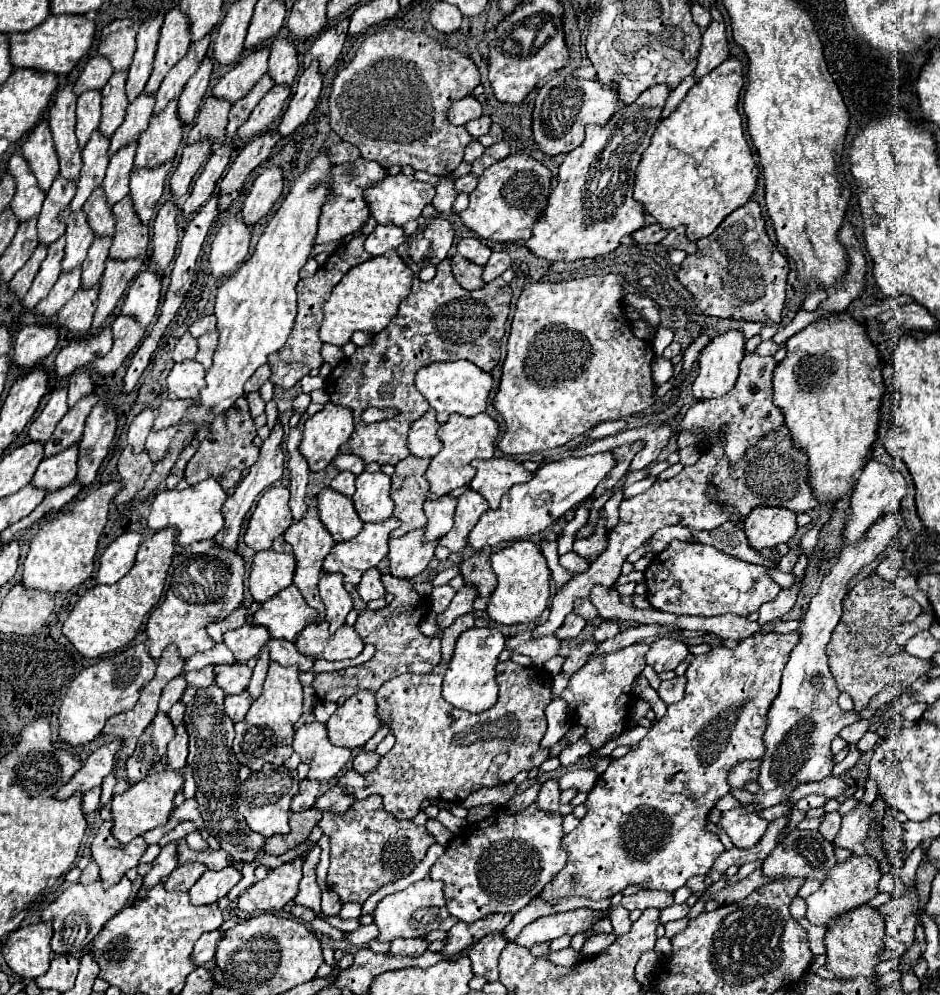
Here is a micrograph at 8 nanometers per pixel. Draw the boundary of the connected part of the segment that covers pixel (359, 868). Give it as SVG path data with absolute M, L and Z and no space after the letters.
M379 795L357 801L357 805L351 805L351 809L347 809L347 813L343 815L323 813L323 819L317 825L331 843L327 885L341 897L343 903L365 903L369 895L373 895L389 881L409 875L413 867L425 857L427 847L435 843L433 835L427 833L425 827L409 821L399 821L391 813L387 813Z

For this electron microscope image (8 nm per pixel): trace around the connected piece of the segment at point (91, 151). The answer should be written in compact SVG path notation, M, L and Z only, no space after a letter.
M95 129L95 133L91 133L91 139L87 143L87 147L83 147L83 169L81 169L81 177L77 181L77 193L71 201L71 209L77 211L83 207L83 203L87 201L87 197L91 195L91 189L99 187L103 183L107 165L109 165L109 139L103 137L103 133L99 129Z

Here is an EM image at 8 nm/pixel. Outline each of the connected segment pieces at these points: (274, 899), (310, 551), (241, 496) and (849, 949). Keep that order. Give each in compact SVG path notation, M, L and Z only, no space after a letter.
M295 859L277 869L271 869L263 881L253 883L237 901L237 907L245 913L257 911L281 911L299 893L303 861Z
M315 499L309 501L309 509L307 509L305 517L303 517L301 521L295 521L295 523L287 529L285 541L291 545L291 551L293 551L295 561L297 561L293 585L301 591L301 595L303 595L305 601L307 601L307 605L311 605L311 607L319 613L317 621L323 621L323 619L325 619L325 607L323 607L323 601L321 601L321 597L319 597L317 581L319 581L319 575L321 575L323 559L325 559L325 555L331 551L331 545L335 545L335 541L333 541L333 537L327 533L327 529L321 525L321 521L319 521L319 517L317 517Z
M277 419L275 427L271 429L271 435L263 441L263 445L261 445L261 449L259 449L259 451L261 451L261 453L259 453L259 459L257 459L255 465L249 469L247 477L243 477L243 481L235 487L235 493L231 493L229 499L225 501L225 505L223 505L223 519L225 519L225 525L223 525L223 529L213 537L215 545L219 545L219 547L223 547L223 549L235 551L235 545L237 545L237 537L239 537L239 531L241 531L243 517L245 517L245 513L249 511L249 507L253 505L255 497L257 497L261 491L265 491L267 487L271 487L275 481L279 481L281 475L283 475L283 469L285 469L285 455L283 455L281 443L283 443L283 425L281 425L281 421Z
M861 905L859 909L851 909L851 913L843 917L835 917L835 921L831 921L825 933L827 969L831 969L839 979L855 979L859 975L873 977L875 967L881 961L877 953L883 951L881 947L883 937L885 937L885 921L871 905Z

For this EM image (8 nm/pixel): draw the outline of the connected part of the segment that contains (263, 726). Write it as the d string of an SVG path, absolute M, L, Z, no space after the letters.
M269 663L267 679L263 683L261 695L255 699L251 709L247 711L245 719L235 723L235 739L233 739L233 753L237 761L253 771L259 771L265 763L283 765L285 759L291 757L293 747L293 725L303 715L303 687L299 683L299 671L295 667L281 667L279 663Z

